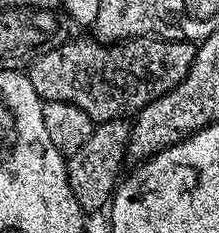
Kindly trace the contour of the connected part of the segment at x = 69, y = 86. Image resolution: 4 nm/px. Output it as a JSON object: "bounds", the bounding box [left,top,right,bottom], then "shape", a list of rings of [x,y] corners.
{"bounds":[26,36,196,122],"shape":[[[144,36],[141,38],[129,38],[119,44],[108,44],[96,40],[94,37],[75,38],[63,43],[62,46],[54,46],[49,52],[36,58],[26,71],[27,78],[33,84],[39,97],[44,102],[68,102],[81,112],[91,117],[92,122],[108,122],[114,118],[138,115],[153,100],[165,96],[173,88],[181,84],[181,80],[187,78],[189,68],[195,59],[196,43],[186,40],[181,42],[168,42],[165,38]]]}

